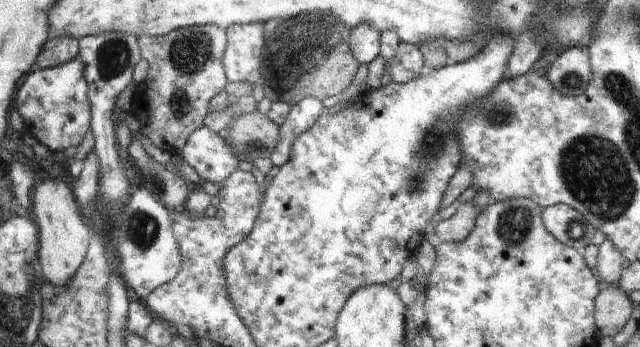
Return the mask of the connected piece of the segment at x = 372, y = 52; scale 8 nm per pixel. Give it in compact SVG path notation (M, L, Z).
M362 24L350 30L350 50L359 65L369 65L379 59L380 33Z

